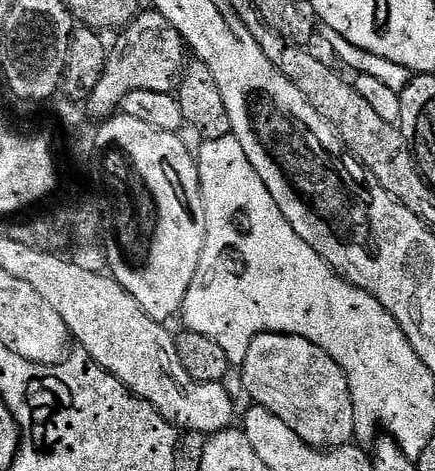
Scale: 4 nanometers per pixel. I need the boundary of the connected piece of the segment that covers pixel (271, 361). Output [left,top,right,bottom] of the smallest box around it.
[240,333,354,450]

